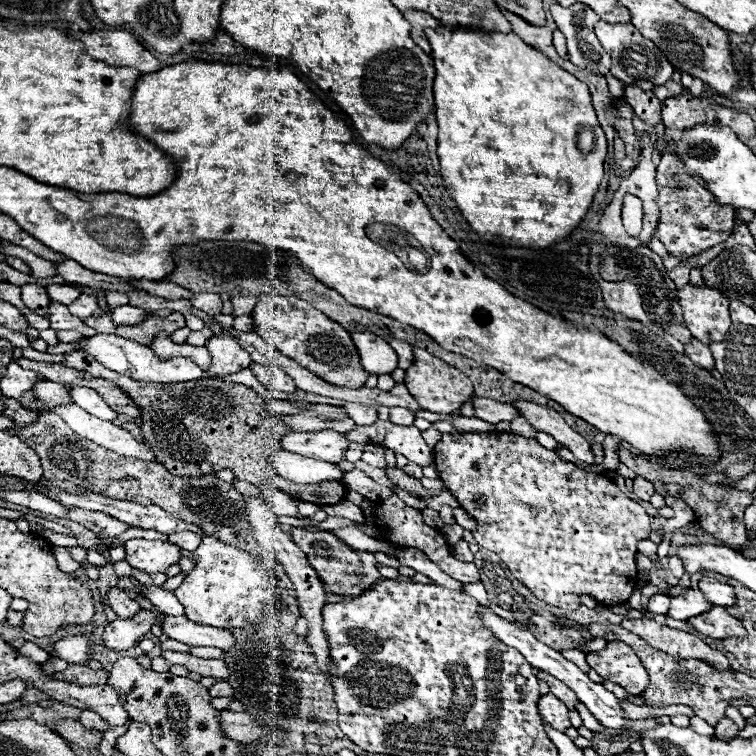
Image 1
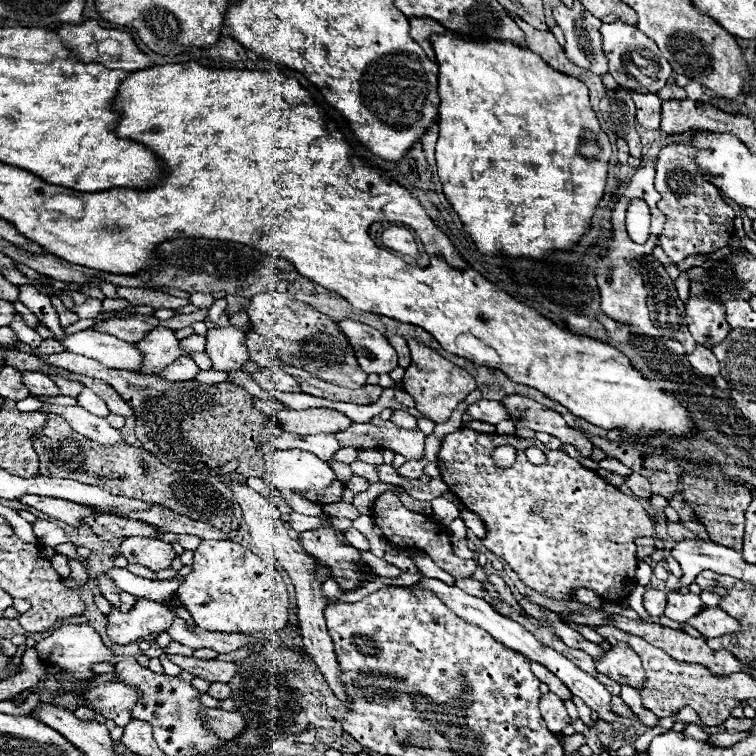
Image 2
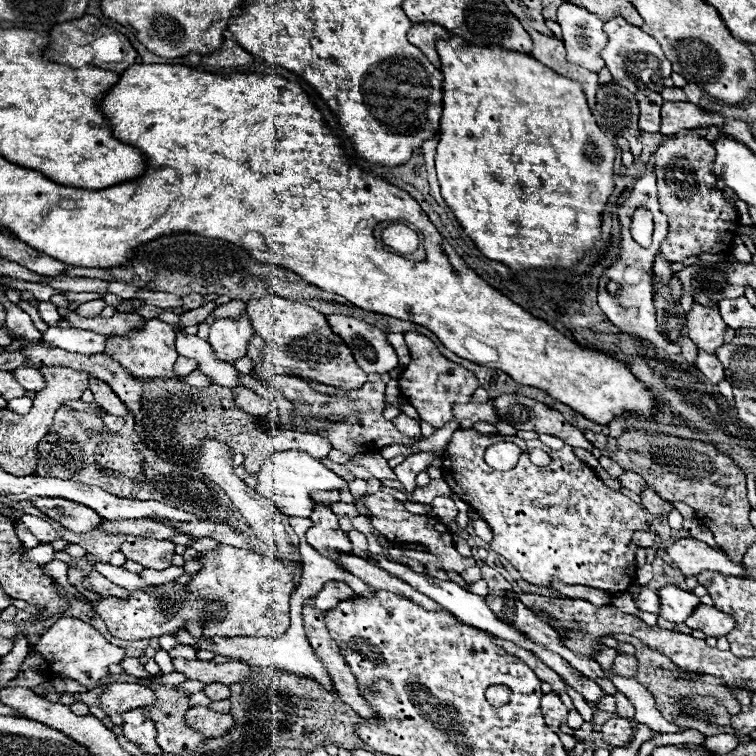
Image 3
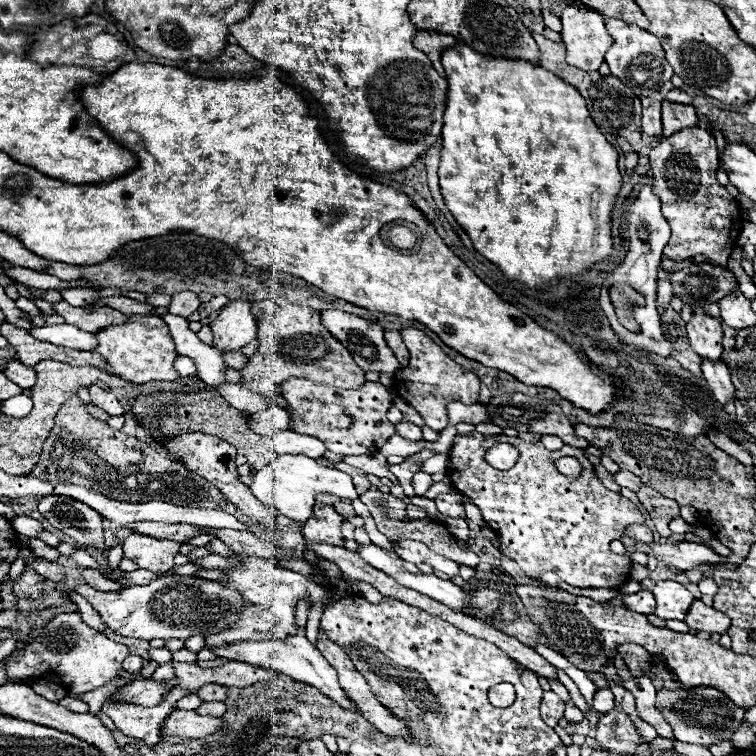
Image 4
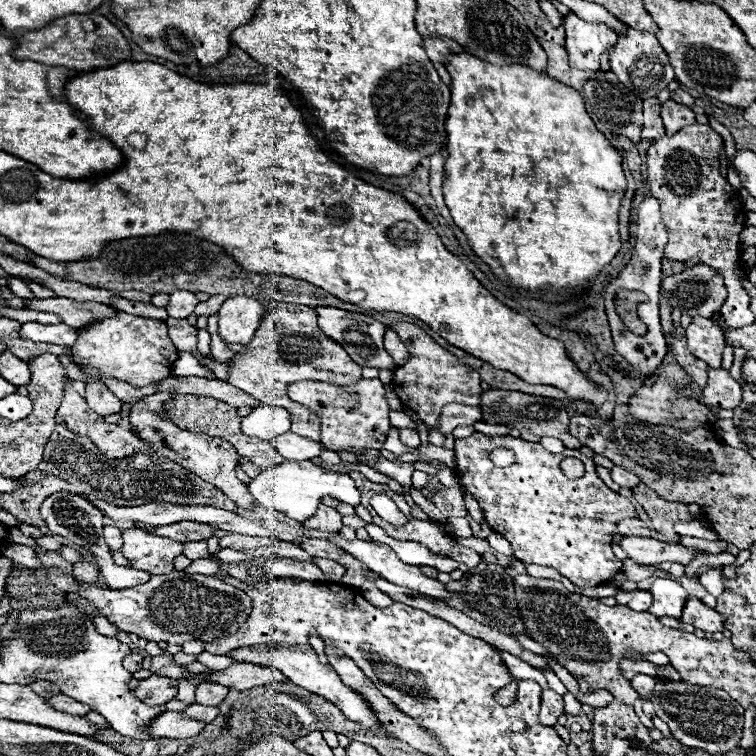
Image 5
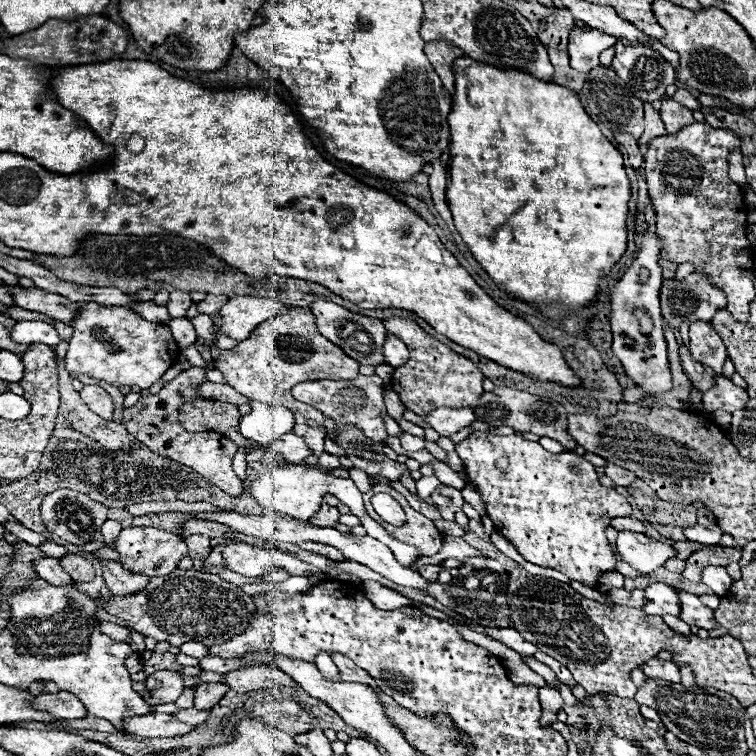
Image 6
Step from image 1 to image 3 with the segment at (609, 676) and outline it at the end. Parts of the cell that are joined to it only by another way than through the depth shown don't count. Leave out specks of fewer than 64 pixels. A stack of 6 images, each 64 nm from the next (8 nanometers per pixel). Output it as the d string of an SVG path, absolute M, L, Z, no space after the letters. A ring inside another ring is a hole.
M618 650L614 662L612 662L612 674L620 676L620 678L634 678L638 670L636 664L636 656L634 654L624 654Z

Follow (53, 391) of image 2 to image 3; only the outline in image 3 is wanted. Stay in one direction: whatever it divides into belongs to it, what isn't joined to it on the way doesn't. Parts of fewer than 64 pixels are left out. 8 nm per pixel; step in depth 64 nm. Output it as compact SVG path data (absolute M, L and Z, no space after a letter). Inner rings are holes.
M18 368L14 370L16 380L28 390L28 392L40 392L40 388L44 386L44 376L40 374L38 368Z

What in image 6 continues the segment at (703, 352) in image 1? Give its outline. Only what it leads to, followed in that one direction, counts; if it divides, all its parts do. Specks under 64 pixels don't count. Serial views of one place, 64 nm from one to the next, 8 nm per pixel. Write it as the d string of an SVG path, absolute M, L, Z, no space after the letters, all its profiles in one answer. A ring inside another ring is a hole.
M716 374L714 380L716 380L714 386L710 390L702 392L702 404L708 412L714 412L714 410L734 412L734 410L742 410L746 406L748 392L744 388L736 386L724 374Z

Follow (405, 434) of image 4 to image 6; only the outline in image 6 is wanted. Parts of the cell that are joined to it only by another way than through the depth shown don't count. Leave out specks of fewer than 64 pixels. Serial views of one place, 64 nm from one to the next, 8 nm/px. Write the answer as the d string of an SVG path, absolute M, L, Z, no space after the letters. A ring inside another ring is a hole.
M402 432L400 434L400 444L406 452L418 452L424 448L424 438L418 438L418 436L412 436L408 432Z

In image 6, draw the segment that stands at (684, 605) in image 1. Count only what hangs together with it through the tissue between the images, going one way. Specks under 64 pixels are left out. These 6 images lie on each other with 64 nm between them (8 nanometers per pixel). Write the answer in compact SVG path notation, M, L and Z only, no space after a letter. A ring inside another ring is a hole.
M654 582L644 592L646 592L648 602L642 610L646 614L650 614L650 616L664 616L664 614L678 616L680 614L680 598L678 598L680 590L668 586L664 582Z

